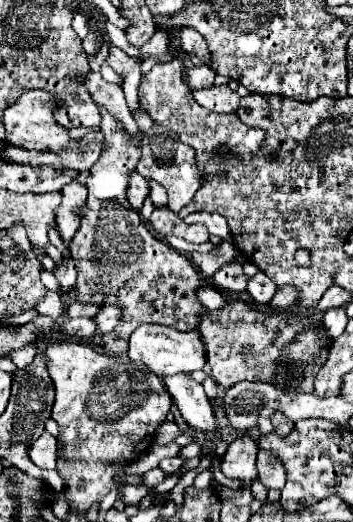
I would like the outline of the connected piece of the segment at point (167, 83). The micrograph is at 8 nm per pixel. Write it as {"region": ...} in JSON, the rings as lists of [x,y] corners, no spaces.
{"region":[[[177,58],[171,60],[171,62],[155,64],[151,68],[151,72],[147,72],[141,78],[139,104],[149,112],[149,116],[153,118],[155,124],[171,128],[173,132],[179,134],[181,142],[185,142],[191,148],[195,148],[201,176],[205,174],[205,162],[211,158],[213,148],[227,146],[237,158],[249,162],[253,158],[253,154],[257,154],[257,148],[259,148],[259,144],[265,138],[261,130],[245,126],[237,118],[237,114],[233,114],[233,112],[231,114],[217,114],[217,112],[211,112],[211,110],[199,106],[195,102],[195,98],[193,98],[193,92],[181,80],[181,64],[179,64]]]}

